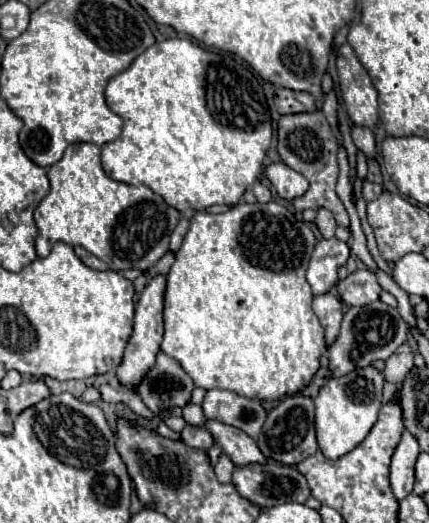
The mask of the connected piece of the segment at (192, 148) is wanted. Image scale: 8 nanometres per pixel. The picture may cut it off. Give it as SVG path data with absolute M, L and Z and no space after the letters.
M169 38L163 42L155 42L153 46L149 46L141 56L137 56L133 60L133 64L123 70L121 74L113 76L105 88L105 100L107 106L123 118L123 132L117 140L107 142L101 146L101 162L103 162L103 170L109 178L117 180L117 182L125 182L125 184L145 184L149 186L155 194L159 194L169 206L177 208L179 212L187 214L187 212L197 212L197 210L205 210L213 204L237 204L243 196L243 192L257 182L259 174L261 174L261 166L263 160L267 156L267 148L271 144L271 114L269 114L269 106L263 94L263 88L259 84L259 78L253 74L251 68L247 68L245 60L235 56L235 54L217 54L217 52L209 52L203 50L201 46L197 46L195 42L187 40L187 38Z

